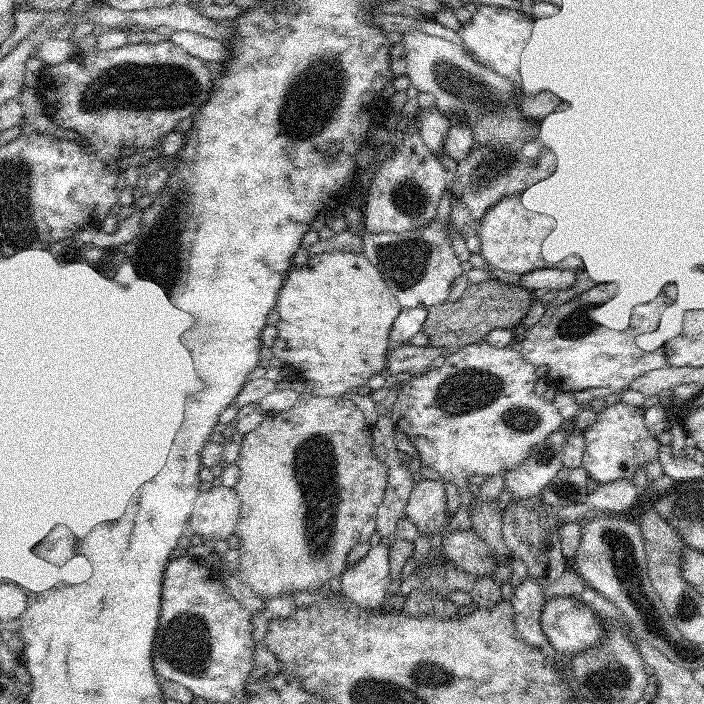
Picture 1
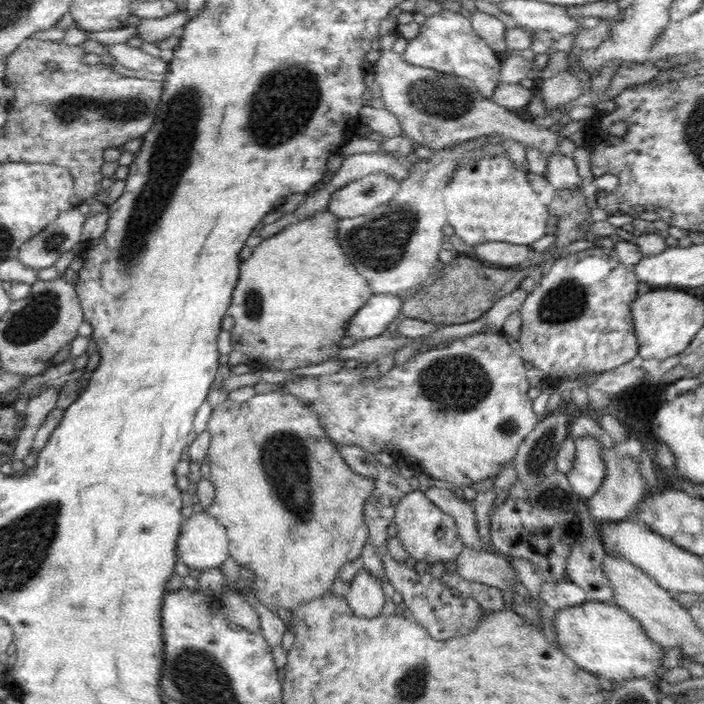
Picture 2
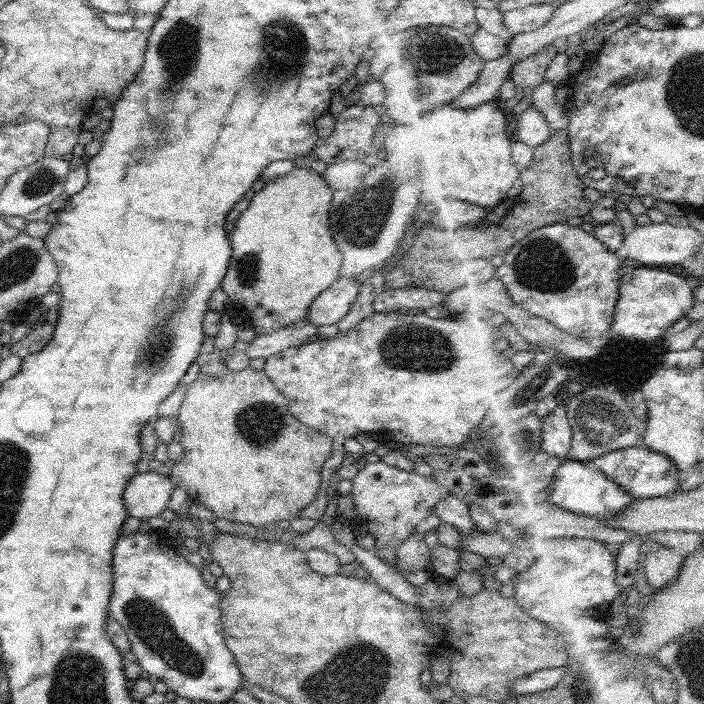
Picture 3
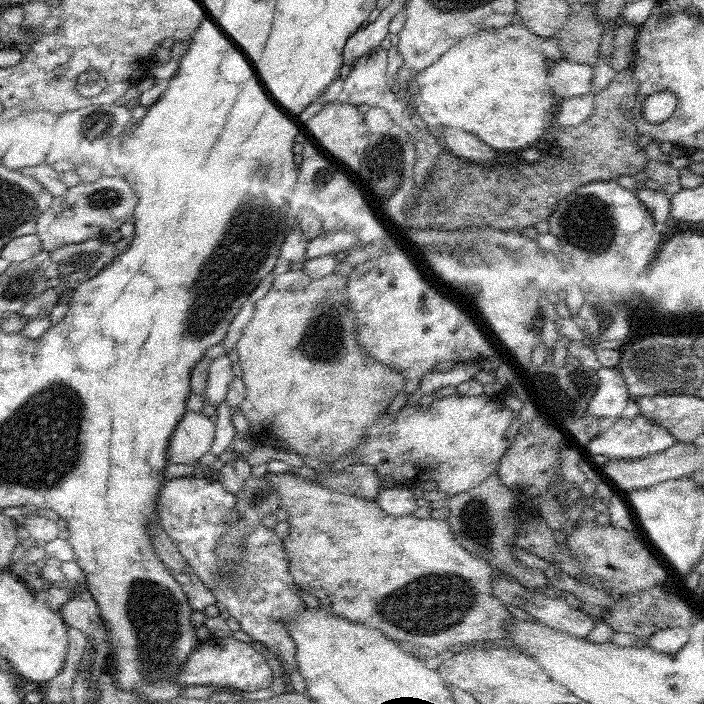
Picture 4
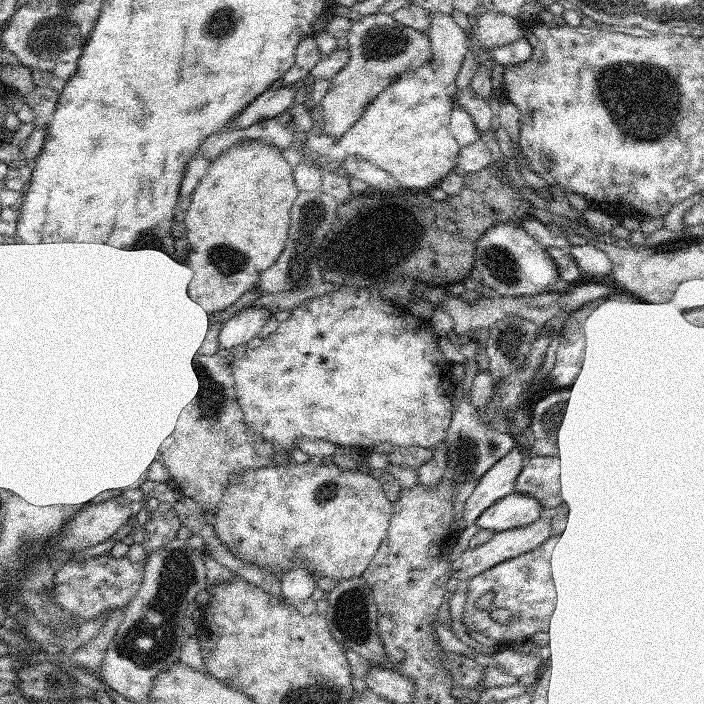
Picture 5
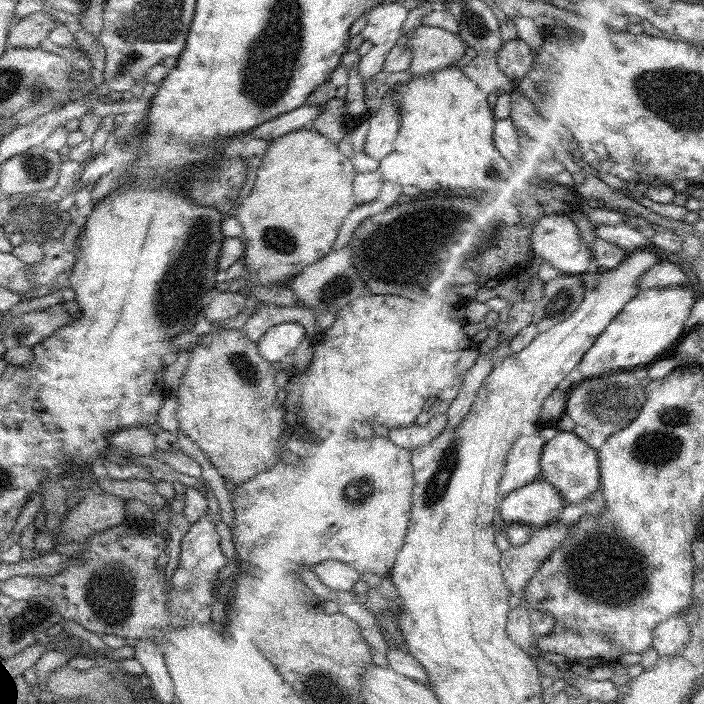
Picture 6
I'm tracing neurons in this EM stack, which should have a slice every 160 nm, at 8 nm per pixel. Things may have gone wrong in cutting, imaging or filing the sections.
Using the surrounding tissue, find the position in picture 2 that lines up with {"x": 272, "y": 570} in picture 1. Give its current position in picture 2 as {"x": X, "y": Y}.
{"x": 279, "y": 599}

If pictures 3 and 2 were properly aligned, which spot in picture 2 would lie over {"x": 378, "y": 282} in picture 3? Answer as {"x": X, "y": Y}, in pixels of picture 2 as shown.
{"x": 404, "y": 310}

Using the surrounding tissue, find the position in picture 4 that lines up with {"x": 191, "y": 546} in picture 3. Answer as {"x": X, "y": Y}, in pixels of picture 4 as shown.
{"x": 249, "y": 487}

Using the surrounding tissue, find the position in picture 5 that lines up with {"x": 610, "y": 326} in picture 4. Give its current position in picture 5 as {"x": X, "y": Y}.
{"x": 524, "y": 383}

